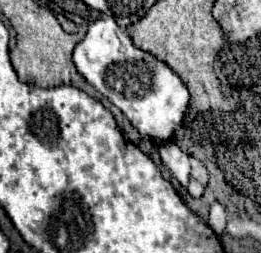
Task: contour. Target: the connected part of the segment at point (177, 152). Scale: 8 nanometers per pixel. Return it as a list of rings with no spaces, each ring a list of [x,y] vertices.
[[[174,142],[160,144],[158,152],[160,152],[160,158],[162,158],[164,166],[186,188],[188,186],[188,178],[190,178],[190,156],[180,146],[176,146]]]

